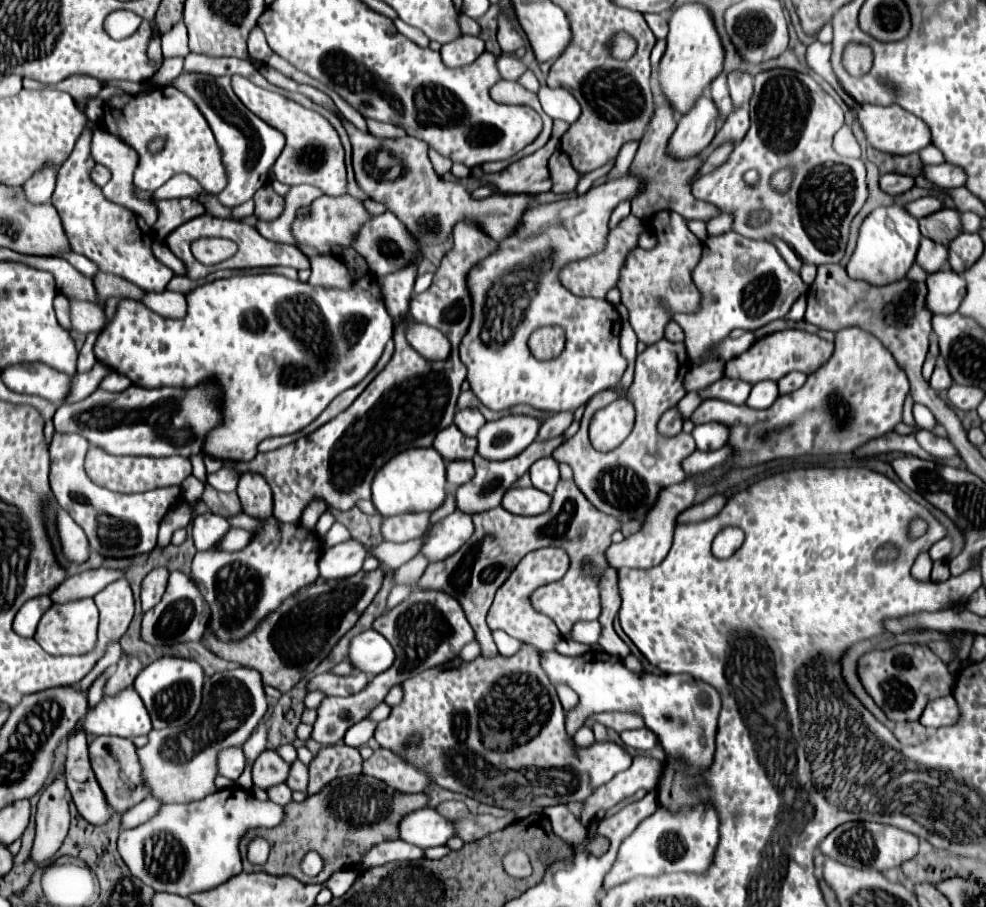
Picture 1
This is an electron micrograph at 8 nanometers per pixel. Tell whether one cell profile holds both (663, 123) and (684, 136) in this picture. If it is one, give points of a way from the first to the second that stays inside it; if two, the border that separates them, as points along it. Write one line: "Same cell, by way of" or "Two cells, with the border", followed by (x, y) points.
Two cells, with the border (679, 116), (677, 129), (668, 139), (668, 153), (678, 159), (691, 159), (699, 154), (703, 155)

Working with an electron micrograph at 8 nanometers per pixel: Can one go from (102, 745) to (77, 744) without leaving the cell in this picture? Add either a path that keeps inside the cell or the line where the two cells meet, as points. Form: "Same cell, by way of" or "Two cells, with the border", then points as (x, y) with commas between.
Two cells, with the border (89, 743), (88, 751), (93, 772), (114, 813)

